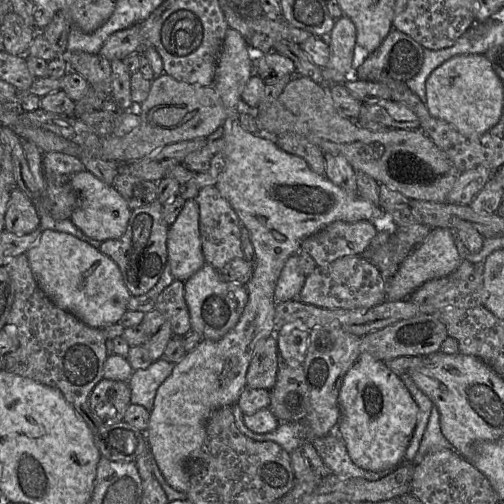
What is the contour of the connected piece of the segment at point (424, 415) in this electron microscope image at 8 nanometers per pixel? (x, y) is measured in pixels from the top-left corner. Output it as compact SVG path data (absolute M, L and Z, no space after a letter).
M403 373L399 377L418 406L416 427L404 455L404 459L408 459L409 462L413 462L426 430L431 409L434 405L430 398L417 387L409 373Z

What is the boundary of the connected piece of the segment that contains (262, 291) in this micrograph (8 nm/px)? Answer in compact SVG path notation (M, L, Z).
M228 28L213 83L228 115L223 124L222 136L225 141L225 167L219 174L215 186L248 230L255 252L253 273L245 286L248 301L234 328L220 340L202 339L193 350L186 353L174 365L171 375L157 389L147 428L147 447L149 445L163 477L174 490L184 493L187 493L190 486L186 464L199 455L211 414L221 407L237 403L242 390L246 387L246 374L258 343L273 335L274 289L287 259L292 255L298 255L301 244L307 237L335 221L353 223L367 220L372 222L385 215L385 211L379 205L361 198L358 194L343 190L325 176L313 172L302 157L280 149L272 136L253 135L241 127L238 105L242 102L242 92L254 73L252 56L252 50L243 36L237 30Z

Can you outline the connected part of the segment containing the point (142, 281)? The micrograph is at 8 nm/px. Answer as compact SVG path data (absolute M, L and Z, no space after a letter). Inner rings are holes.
M156 199L147 206L132 210L125 233L117 239L103 241L99 248L118 265L131 296L141 296L151 290L167 263L169 226L162 218L162 209L163 205Z

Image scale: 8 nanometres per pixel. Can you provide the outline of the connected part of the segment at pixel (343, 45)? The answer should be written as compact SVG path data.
M343 15L335 19L333 29L327 37L330 47L329 61L322 68L323 78L327 84L344 84L351 74L355 75L352 61L356 38L356 26L349 17Z

